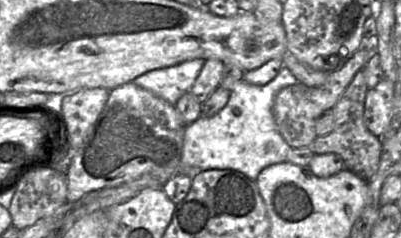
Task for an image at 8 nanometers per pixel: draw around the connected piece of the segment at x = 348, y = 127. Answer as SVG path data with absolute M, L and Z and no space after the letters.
M360 70L333 107L333 130L325 136L317 136L308 147L315 155L338 154L343 159L345 169L355 173L367 182L372 180L377 173L383 149L381 138L372 134L364 122L364 106L368 89L363 70Z

